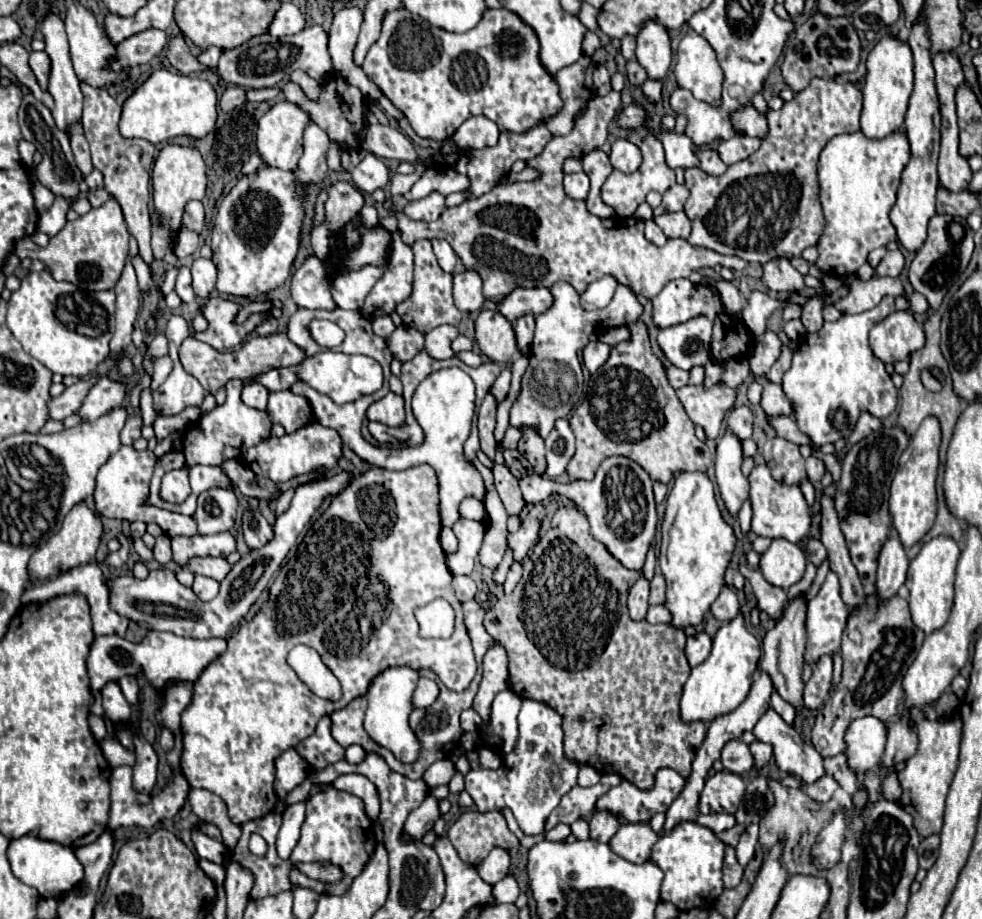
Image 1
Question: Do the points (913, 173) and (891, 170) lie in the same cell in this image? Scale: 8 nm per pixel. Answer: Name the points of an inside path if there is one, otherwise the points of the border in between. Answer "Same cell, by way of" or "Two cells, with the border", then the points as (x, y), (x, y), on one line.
Two cells, with the border (893, 226), (889, 214), (897, 201), (904, 167), (908, 165), (911, 157), (910, 142), (908, 137), (906, 137), (905, 128), (903, 128)

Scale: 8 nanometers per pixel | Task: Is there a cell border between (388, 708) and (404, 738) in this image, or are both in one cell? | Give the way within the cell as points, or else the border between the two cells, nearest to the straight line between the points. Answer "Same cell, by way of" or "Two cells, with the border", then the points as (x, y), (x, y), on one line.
Same cell, by way of (394, 723)

